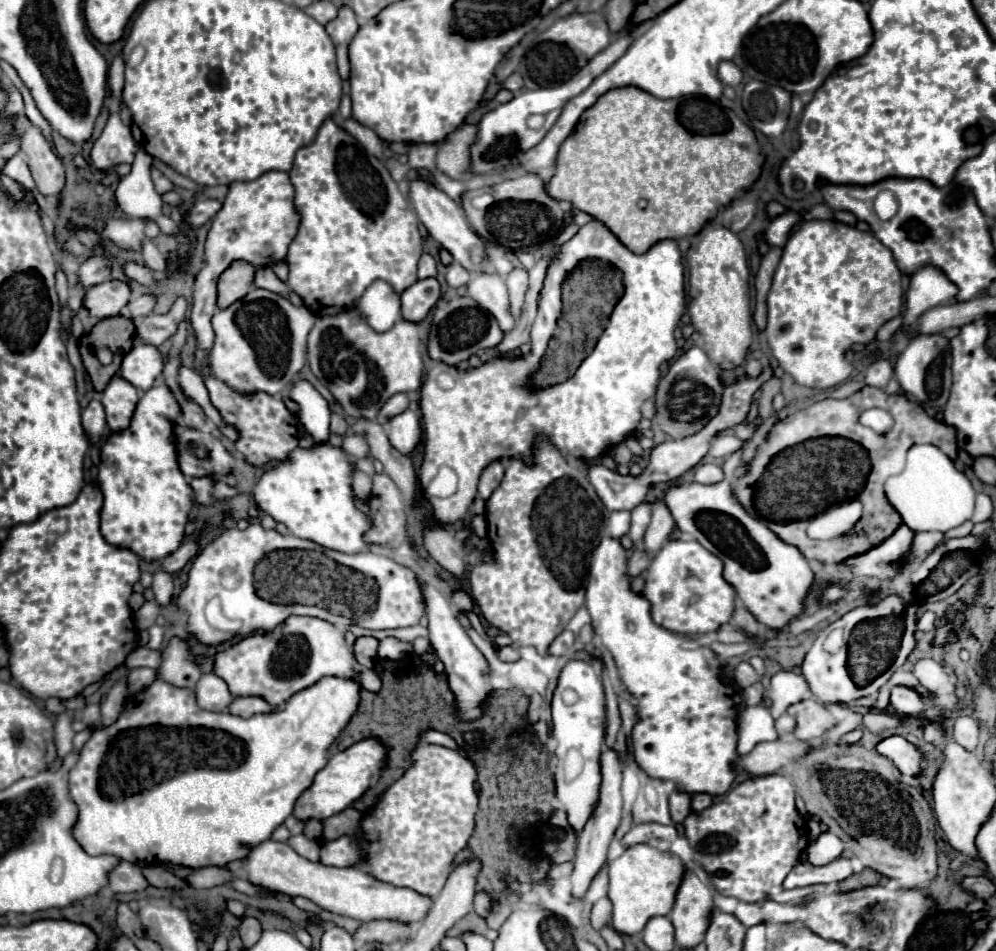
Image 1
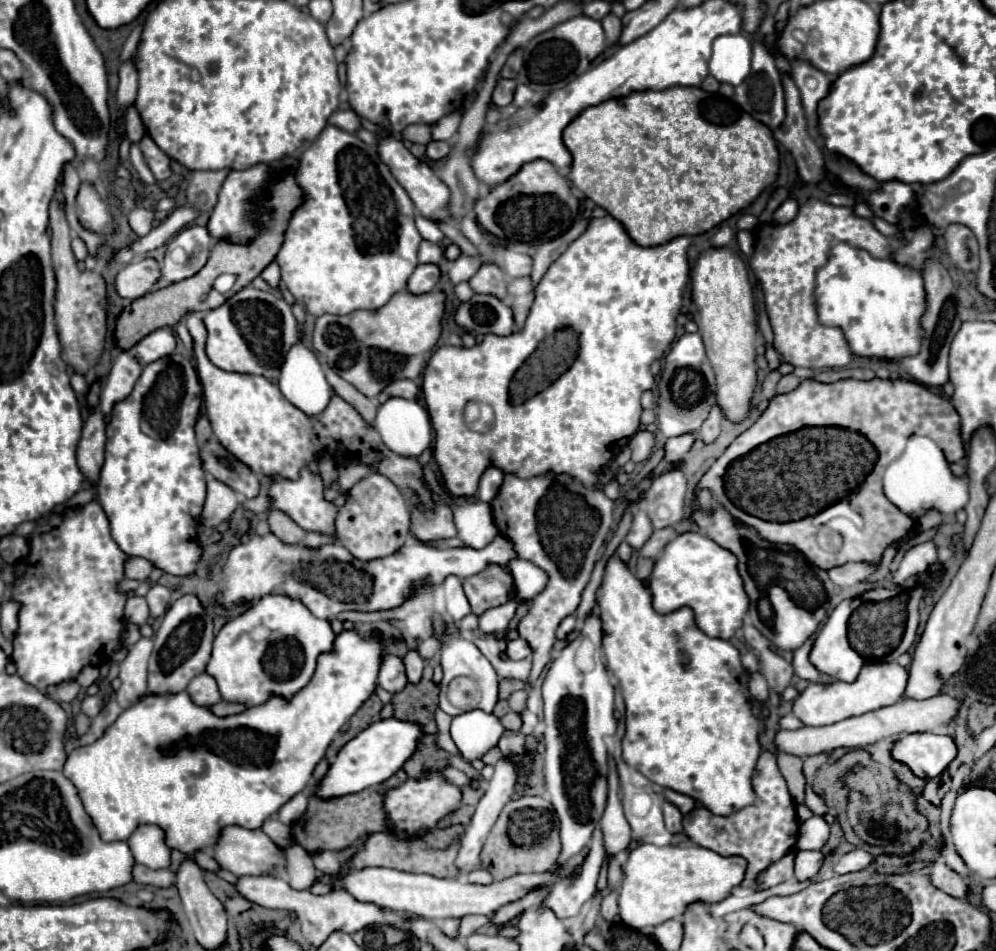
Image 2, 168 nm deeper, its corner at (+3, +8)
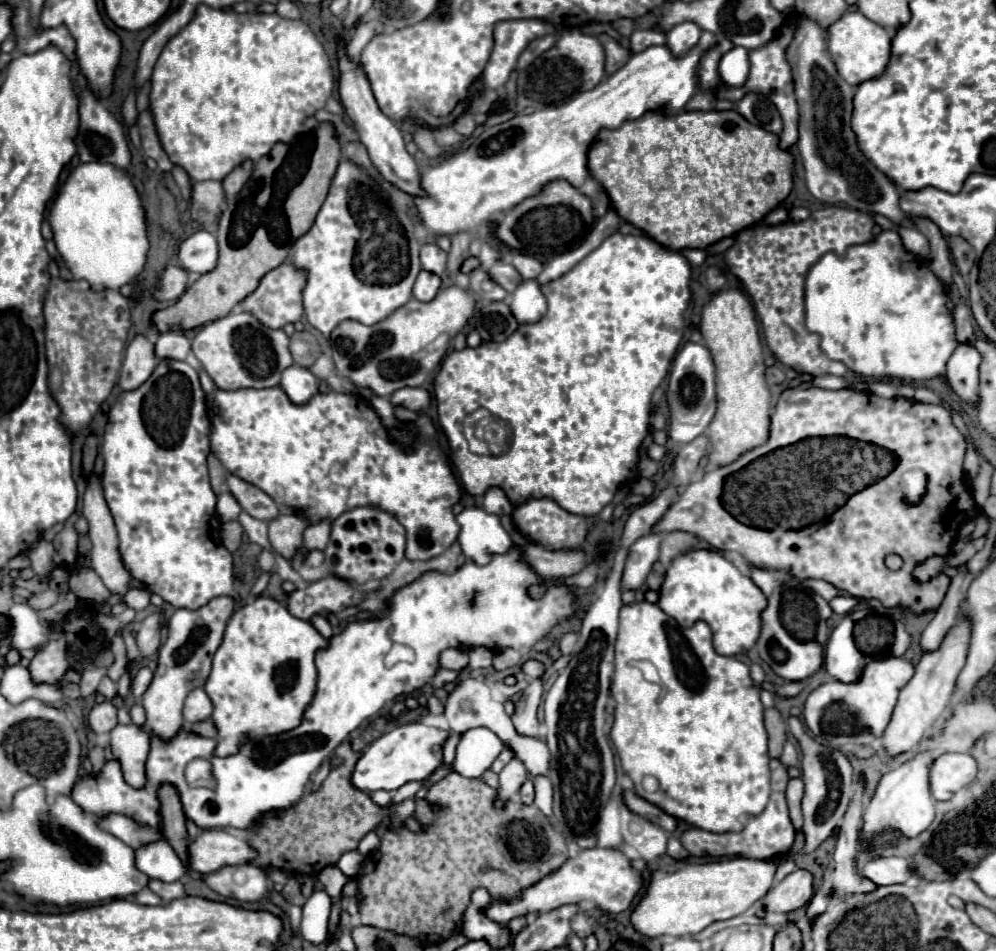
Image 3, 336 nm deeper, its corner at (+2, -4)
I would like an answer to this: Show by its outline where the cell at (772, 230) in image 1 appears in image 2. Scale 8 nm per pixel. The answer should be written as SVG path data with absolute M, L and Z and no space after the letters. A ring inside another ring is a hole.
M788 198L776 211L774 211L774 221L776 223L790 223L798 213L798 201Z

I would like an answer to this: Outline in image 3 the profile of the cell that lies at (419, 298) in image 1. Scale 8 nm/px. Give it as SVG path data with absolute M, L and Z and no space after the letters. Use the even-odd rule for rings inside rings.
M421 271L415 281L415 287L413 287L413 297L417 301L431 301L439 289L441 289L439 275L429 273L429 271Z

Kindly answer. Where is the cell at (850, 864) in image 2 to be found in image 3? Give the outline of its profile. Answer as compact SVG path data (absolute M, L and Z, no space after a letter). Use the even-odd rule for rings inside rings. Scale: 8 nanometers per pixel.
M879 857L871 859L861 865L861 875L873 881L875 885L893 885L893 883L905 883L913 871L909 867L907 859L899 857Z

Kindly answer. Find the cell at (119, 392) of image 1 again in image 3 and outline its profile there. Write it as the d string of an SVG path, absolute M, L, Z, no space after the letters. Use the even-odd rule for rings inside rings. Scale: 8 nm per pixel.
M137 335L125 351L125 359L119 375L119 387L123 391L137 389L141 383L149 379L155 365L157 359L153 355L153 343L147 337Z

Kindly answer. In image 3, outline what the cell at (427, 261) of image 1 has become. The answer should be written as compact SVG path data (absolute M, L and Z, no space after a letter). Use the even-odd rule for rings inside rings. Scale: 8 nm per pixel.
M435 243L421 245L421 267L425 271L441 275L445 271L445 261L447 261L447 253L443 253Z

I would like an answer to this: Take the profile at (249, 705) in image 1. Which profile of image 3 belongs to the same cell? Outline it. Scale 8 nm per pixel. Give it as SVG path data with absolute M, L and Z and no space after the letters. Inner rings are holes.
M207 719L207 721L199 721L199 723L193 723L191 729L193 729L195 733L203 735L203 737L217 737L217 727L215 727L215 723L213 723L211 719Z

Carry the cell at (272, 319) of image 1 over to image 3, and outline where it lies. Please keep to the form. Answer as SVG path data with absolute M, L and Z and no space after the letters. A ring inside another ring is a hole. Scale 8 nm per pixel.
M249 311L231 313L201 327L193 339L193 353L219 389L277 387L281 373L293 363L289 337L283 329L269 329Z

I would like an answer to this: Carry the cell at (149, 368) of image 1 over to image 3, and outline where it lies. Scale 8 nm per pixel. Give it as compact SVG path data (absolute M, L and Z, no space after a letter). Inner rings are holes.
M161 333L157 343L155 343L155 357L157 361L163 359L179 359L183 361L191 349L191 341L183 333Z

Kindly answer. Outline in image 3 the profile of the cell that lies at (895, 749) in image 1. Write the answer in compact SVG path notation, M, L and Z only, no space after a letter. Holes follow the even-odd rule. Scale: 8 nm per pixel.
M943 753L929 767L929 783L935 799L945 801L953 797L955 791L973 781L977 773L977 763L971 755L963 753Z

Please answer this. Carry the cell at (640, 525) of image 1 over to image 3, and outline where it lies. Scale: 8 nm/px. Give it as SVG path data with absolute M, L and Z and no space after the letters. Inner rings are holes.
M649 533L631 545L623 571L623 589L639 589L659 557L661 533Z

